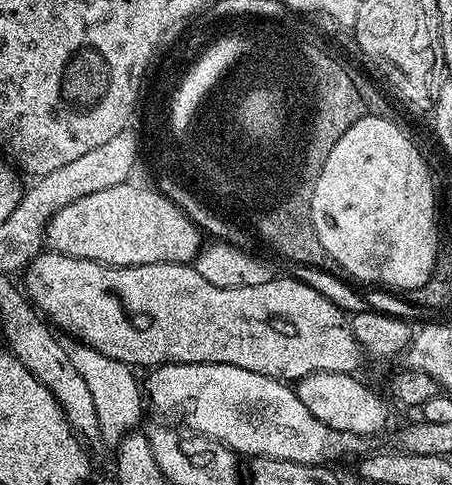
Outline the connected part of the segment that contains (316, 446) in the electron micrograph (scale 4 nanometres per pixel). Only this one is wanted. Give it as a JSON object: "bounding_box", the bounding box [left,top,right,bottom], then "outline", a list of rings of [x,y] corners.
{"bounding_box":[145,365,376,465],"outline":[[[161,365],[150,370],[151,373],[145,379],[145,397],[151,405],[160,413],[160,418],[170,419],[172,422],[184,421],[188,425],[186,428],[192,434],[202,435],[221,442],[222,445],[227,445],[235,454],[244,455],[248,453],[248,458],[268,457],[269,459],[281,459],[289,463],[301,463],[302,465],[327,465],[335,463],[331,461],[339,461],[342,457],[355,457],[366,455],[376,448],[374,436],[362,437],[356,433],[349,431],[337,431],[333,427],[329,427],[325,423],[321,423],[321,419],[317,419],[313,415],[313,411],[309,411],[309,407],[305,407],[305,403],[301,403],[301,399],[296,395],[294,388],[286,381],[278,381],[269,375],[257,375],[257,371],[245,371],[245,367],[233,367],[232,365]]]}

